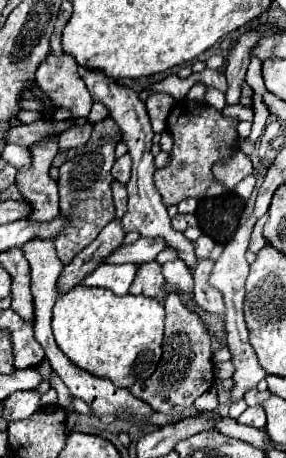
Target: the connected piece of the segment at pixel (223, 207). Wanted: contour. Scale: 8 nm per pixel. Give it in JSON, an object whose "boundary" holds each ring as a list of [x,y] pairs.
{"boundary":[[[229,192],[221,198],[201,200],[195,216],[203,234],[211,234],[217,244],[227,244],[239,226],[243,208],[245,202],[235,192]]]}

